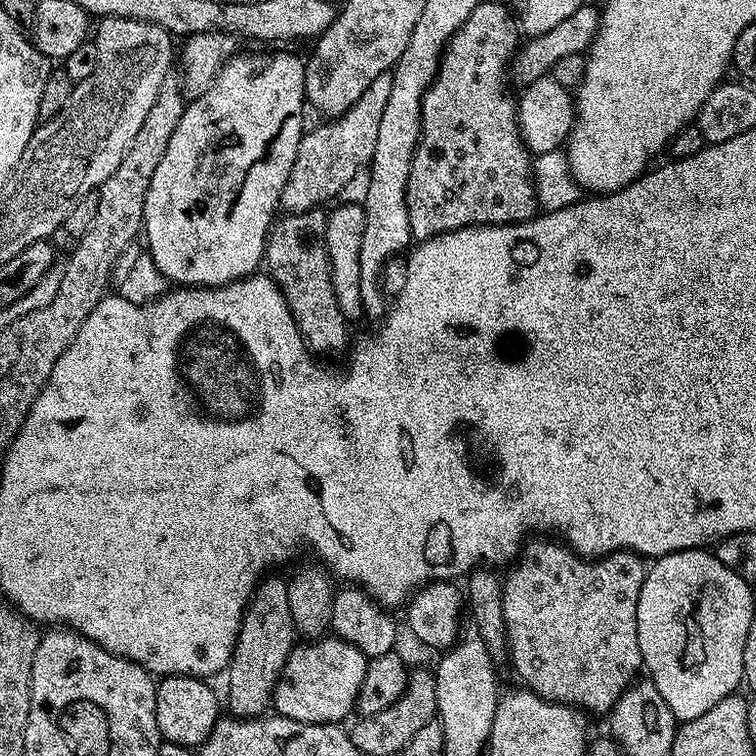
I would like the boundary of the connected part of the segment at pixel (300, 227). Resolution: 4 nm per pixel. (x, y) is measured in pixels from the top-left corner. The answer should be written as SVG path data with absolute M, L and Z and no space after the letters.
M320 208L281 215L273 223L268 234L268 245L264 247L267 275L271 276L286 298L290 314L296 321L296 329L313 353L336 352L348 340L349 325L334 294L326 254L327 221L327 215Z

